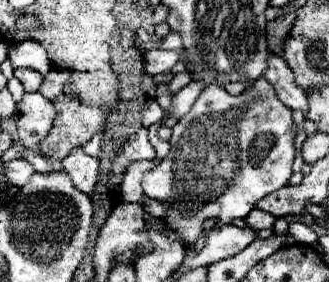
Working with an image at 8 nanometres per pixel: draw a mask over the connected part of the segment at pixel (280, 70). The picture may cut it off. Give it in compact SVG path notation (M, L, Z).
M269 55L267 65L269 65L269 69L265 71L265 77L269 79L269 83L273 83L279 99L287 107L299 109L299 111L305 113L309 109L309 105L307 105L307 93L305 93L305 89L301 89L295 83L295 75L289 69L289 65L285 63L285 59L277 57L277 55Z

